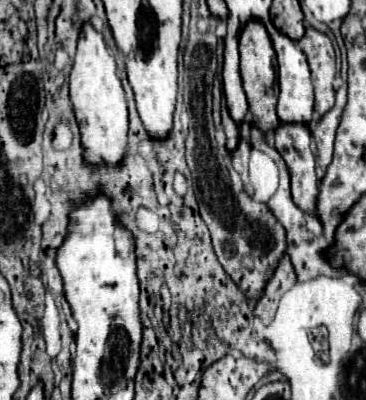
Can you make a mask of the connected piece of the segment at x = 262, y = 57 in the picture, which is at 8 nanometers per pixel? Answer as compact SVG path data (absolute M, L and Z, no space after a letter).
M259 21L247 23L247 27L241 33L239 41L239 53L241 53L241 77L243 77L243 89L247 95L249 111L253 113L253 125L261 131L271 131L281 125L275 105L277 105L277 95L279 95L279 85L277 85L277 59L273 45L267 37L265 27Z

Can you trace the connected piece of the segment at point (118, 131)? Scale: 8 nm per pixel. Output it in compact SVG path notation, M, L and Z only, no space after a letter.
M85 23L77 43L77 55L69 75L69 97L81 131L83 159L89 165L119 165L127 151L127 101L117 77L117 63L107 51L103 35Z

